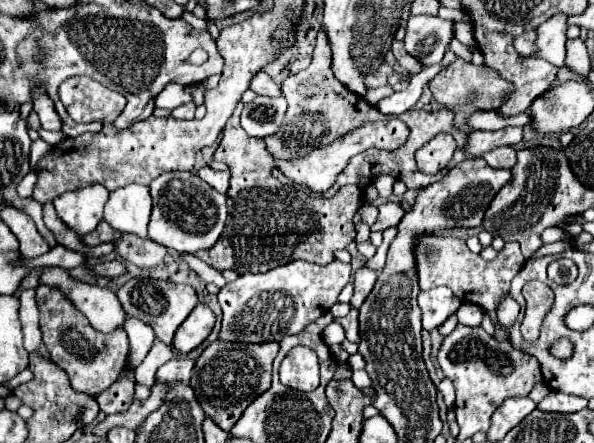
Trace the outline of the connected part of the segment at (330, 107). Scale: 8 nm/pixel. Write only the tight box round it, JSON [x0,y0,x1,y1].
[263,27,375,159]

